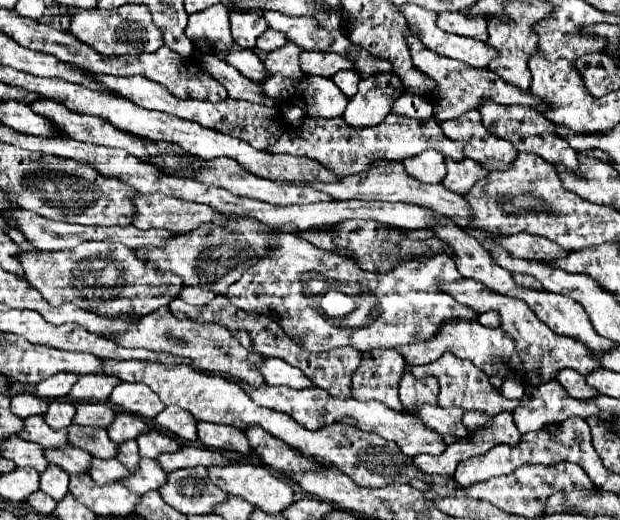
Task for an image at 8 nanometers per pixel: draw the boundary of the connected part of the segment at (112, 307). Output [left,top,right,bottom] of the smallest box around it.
[16,241,182,317]

